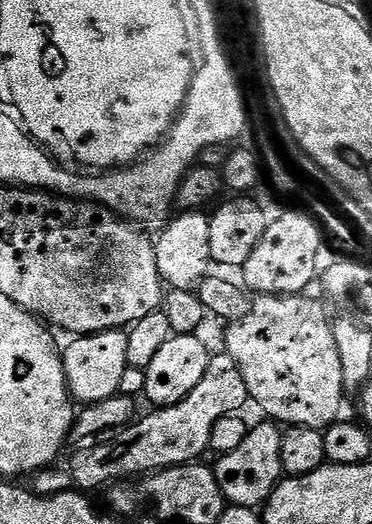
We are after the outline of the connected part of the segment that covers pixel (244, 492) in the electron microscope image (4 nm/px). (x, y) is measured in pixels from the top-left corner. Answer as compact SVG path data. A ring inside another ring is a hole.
M263 421L249 430L246 441L238 445L238 449L230 449L230 453L219 456L214 463L216 480L224 494L225 504L234 507L263 508L280 484L284 475L282 465L282 431L275 422Z

